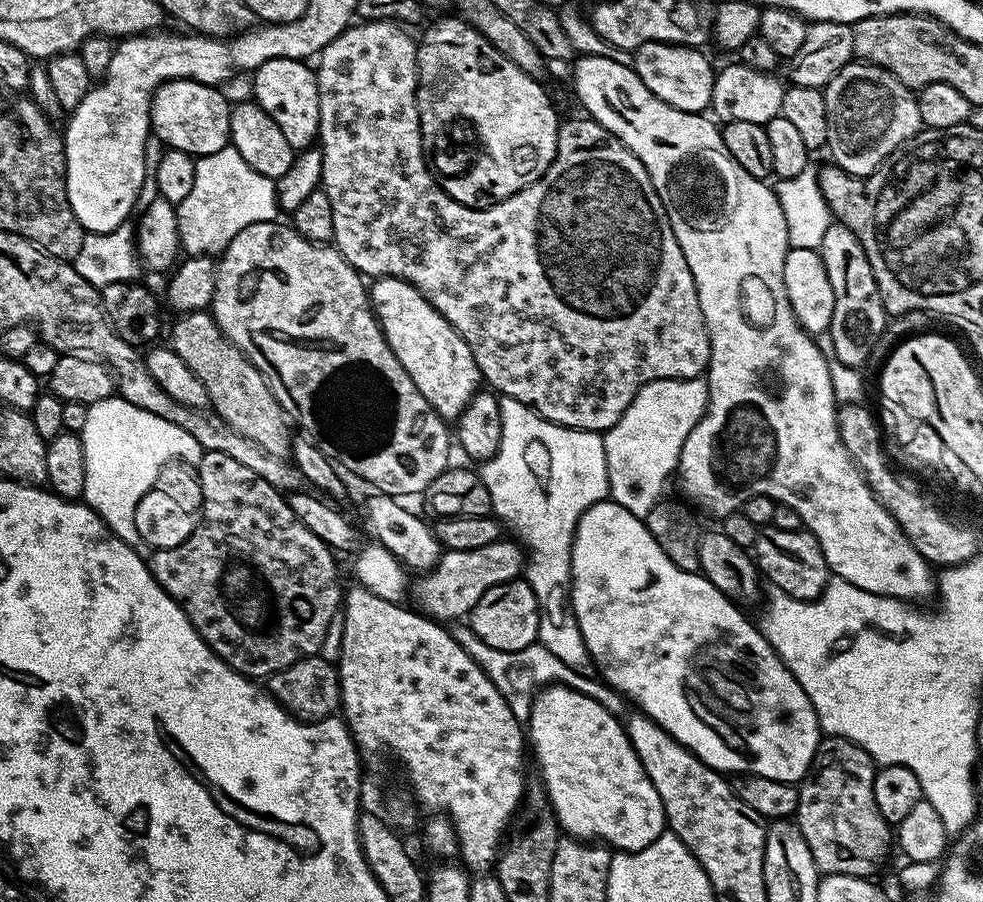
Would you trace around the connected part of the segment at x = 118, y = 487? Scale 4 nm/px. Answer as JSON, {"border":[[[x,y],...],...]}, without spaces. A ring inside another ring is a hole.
{"border":[[[116,394],[108,400],[88,405],[86,426],[78,435],[86,458],[83,503],[103,518],[108,529],[119,540],[134,549],[143,549],[145,543],[135,525],[135,508],[139,500],[158,484],[157,480],[165,464],[183,462],[188,466],[199,465],[200,459],[205,454],[203,446],[198,442],[198,438],[194,438],[194,434],[186,434],[182,426],[174,426],[174,422],[166,422],[166,418],[158,418],[158,414],[150,414],[150,410],[138,410],[138,406],[134,406],[128,400],[121,400]]]}

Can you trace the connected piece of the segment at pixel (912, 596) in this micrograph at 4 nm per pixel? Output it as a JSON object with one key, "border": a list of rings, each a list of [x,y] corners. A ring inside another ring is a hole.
{"border":[[[583,56],[575,61],[576,69],[572,72],[572,84],[576,87],[576,96],[585,108],[587,115],[597,120],[614,138],[618,138],[634,155],[646,166],[650,174],[650,182],[654,182],[654,190],[666,210],[666,218],[674,230],[674,238],[678,238],[678,246],[682,246],[682,254],[686,258],[686,266],[690,266],[690,274],[698,290],[698,302],[702,306],[704,321],[708,327],[708,336],[712,340],[712,359],[708,361],[706,379],[708,381],[708,410],[704,417],[690,430],[690,438],[682,446],[678,476],[684,479],[684,488],[692,500],[705,504],[717,518],[732,515],[733,512],[743,509],[745,502],[755,496],[765,496],[775,500],[777,504],[785,504],[798,510],[798,518],[802,518],[804,528],[816,537],[822,546],[822,554],[826,558],[833,577],[850,582],[870,594],[879,596],[893,596],[895,600],[909,602],[924,602],[928,595],[934,592],[934,568],[927,560],[914,550],[910,538],[894,522],[894,518],[876,501],[870,486],[864,480],[864,475],[850,458],[846,446],[840,437],[840,427],[836,421],[838,401],[834,390],[830,386],[830,370],[828,357],[820,353],[819,343],[809,333],[801,328],[794,318],[794,310],[790,306],[790,298],[786,298],[786,282],[784,281],[784,263],[790,247],[786,218],[782,214],[782,206],[778,202],[775,191],[762,180],[754,179],[726,150],[720,137],[720,128],[707,115],[699,112],[683,112],[650,94],[646,86],[642,86],[642,78],[638,78],[635,68],[616,60],[612,56]]]}

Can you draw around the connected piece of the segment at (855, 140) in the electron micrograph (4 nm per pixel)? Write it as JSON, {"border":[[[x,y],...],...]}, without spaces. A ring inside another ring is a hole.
{"border":[[[853,62],[847,64],[832,81],[823,88],[826,98],[826,122],[828,123],[827,151],[832,151],[831,163],[850,176],[865,177],[880,165],[891,152],[897,151],[905,140],[911,140],[921,131],[920,111],[913,89],[902,86],[894,74],[882,66]]]}

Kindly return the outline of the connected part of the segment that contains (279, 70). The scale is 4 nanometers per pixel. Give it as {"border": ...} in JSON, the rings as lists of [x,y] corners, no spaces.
{"border":[[[274,58],[262,62],[258,66],[252,80],[252,92],[254,103],[282,130],[286,137],[286,142],[294,150],[303,150],[311,148],[317,143],[320,135],[320,107],[318,106],[318,82],[316,73],[303,60],[291,60],[290,58]]]}

